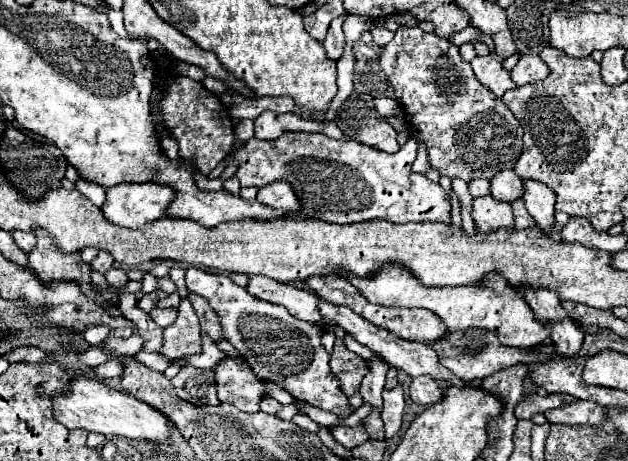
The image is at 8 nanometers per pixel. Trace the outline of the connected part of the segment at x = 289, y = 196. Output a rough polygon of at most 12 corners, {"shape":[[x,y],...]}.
{"shape":[[285,180],[261,188],[257,200],[271,208],[299,210],[299,200]]}

